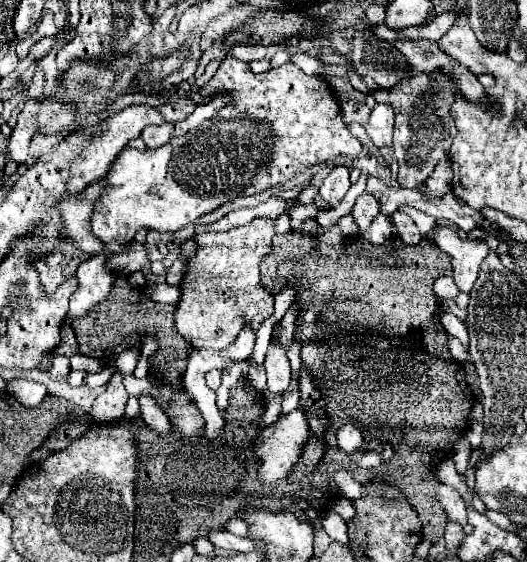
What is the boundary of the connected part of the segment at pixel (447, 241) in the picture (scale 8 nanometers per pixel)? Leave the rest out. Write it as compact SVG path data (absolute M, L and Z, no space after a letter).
M436 227L436 245L452 257L452 265L454 267L454 281L456 287L460 291L470 291L478 271L480 271L480 263L484 261L484 257L488 255L488 245L486 243L478 243L478 241L470 241L470 239L460 239L456 235L454 229L450 227Z

